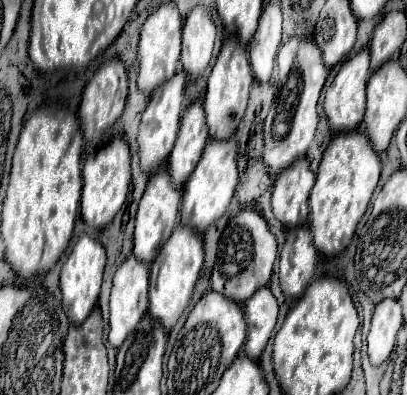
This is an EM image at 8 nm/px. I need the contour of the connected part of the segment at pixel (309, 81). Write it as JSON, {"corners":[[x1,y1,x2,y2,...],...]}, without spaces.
{"corners":[[294,37,284,43,278,51,278,89,274,95,272,109,264,123,264,155,262,161,268,169,278,175,290,167,296,159,302,159,314,141,318,113,316,103,326,83,328,69,322,61,318,45,310,37]]}

